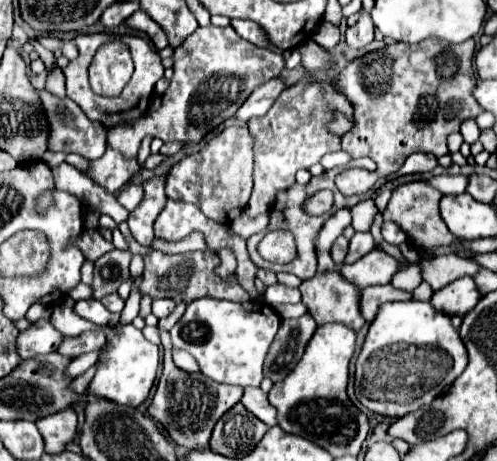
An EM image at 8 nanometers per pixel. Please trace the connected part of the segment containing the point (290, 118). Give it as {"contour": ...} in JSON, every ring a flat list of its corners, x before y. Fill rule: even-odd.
{"contour":[[325,77,323,81,309,79,285,89,267,115,251,119,249,131,255,143,261,143,261,149,255,149,255,187,249,199,249,209,245,209,247,215,255,217,263,211,269,211,277,193,295,185,295,173,299,169,309,169,311,165,319,163,325,153,341,149,341,139,323,127,323,115,329,115,329,105,345,115,353,115,351,103,347,103,347,99,335,91,331,77]]}

